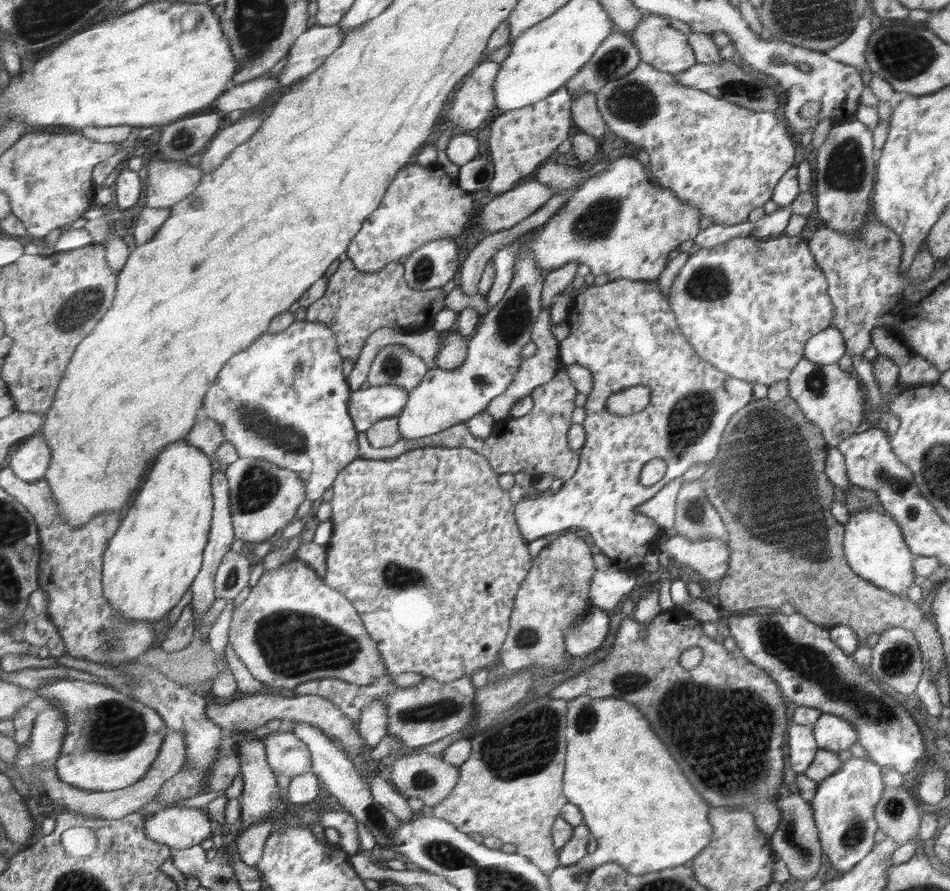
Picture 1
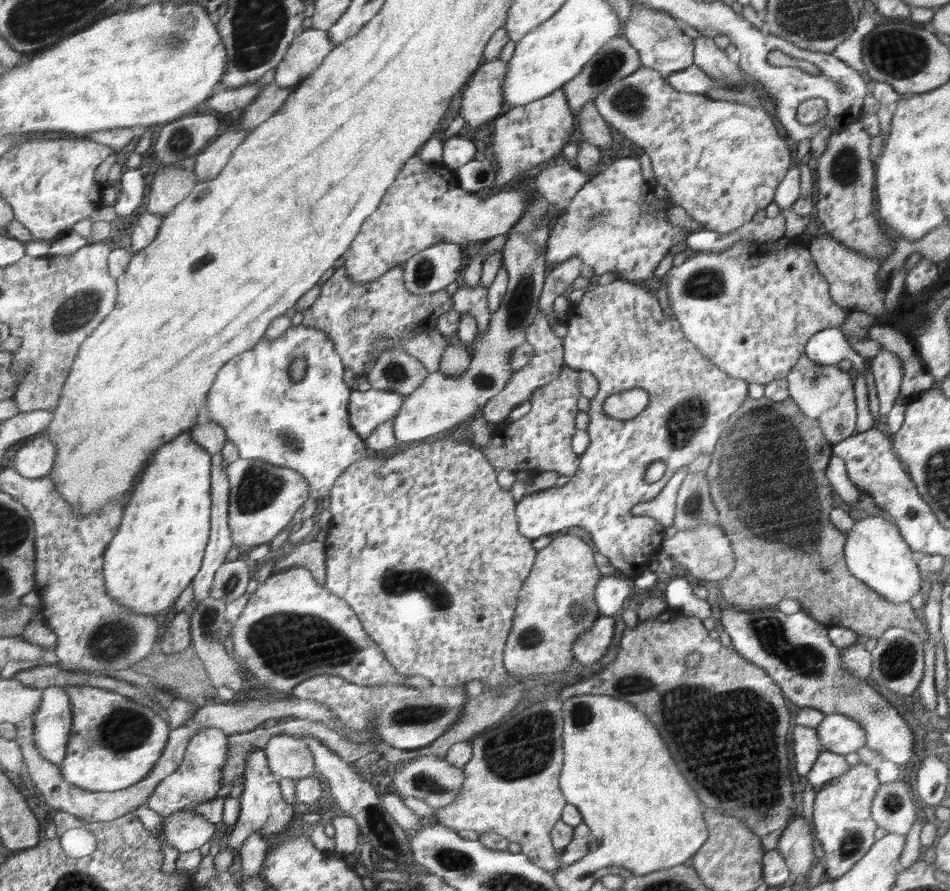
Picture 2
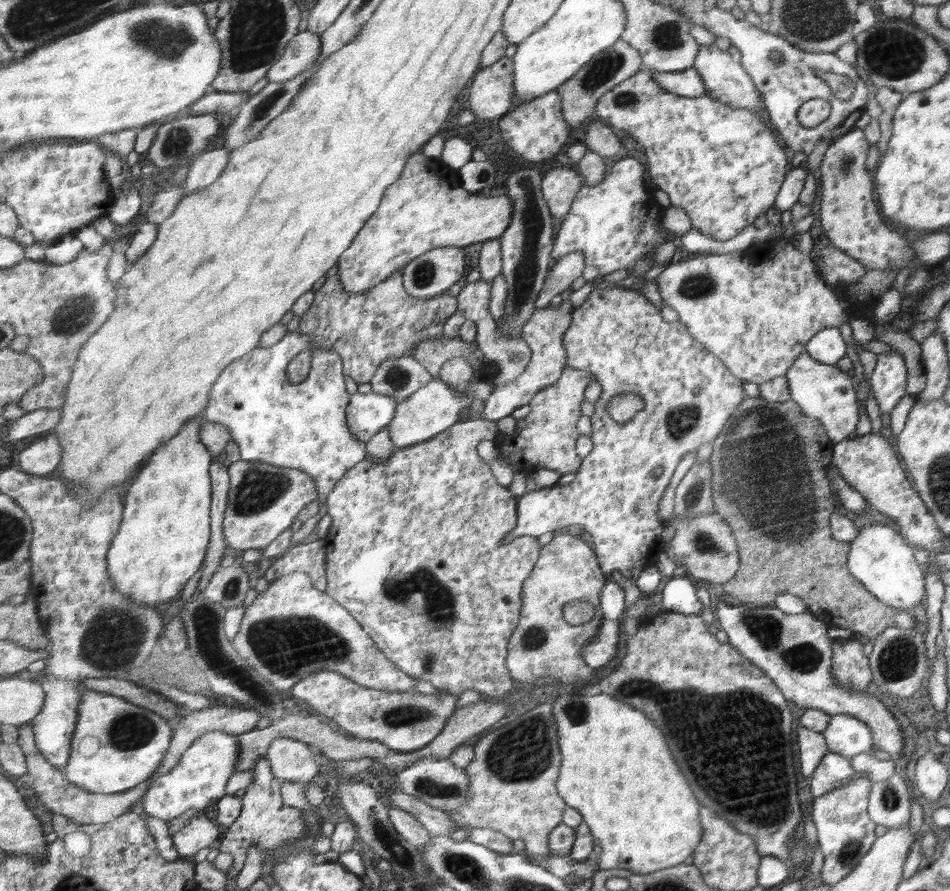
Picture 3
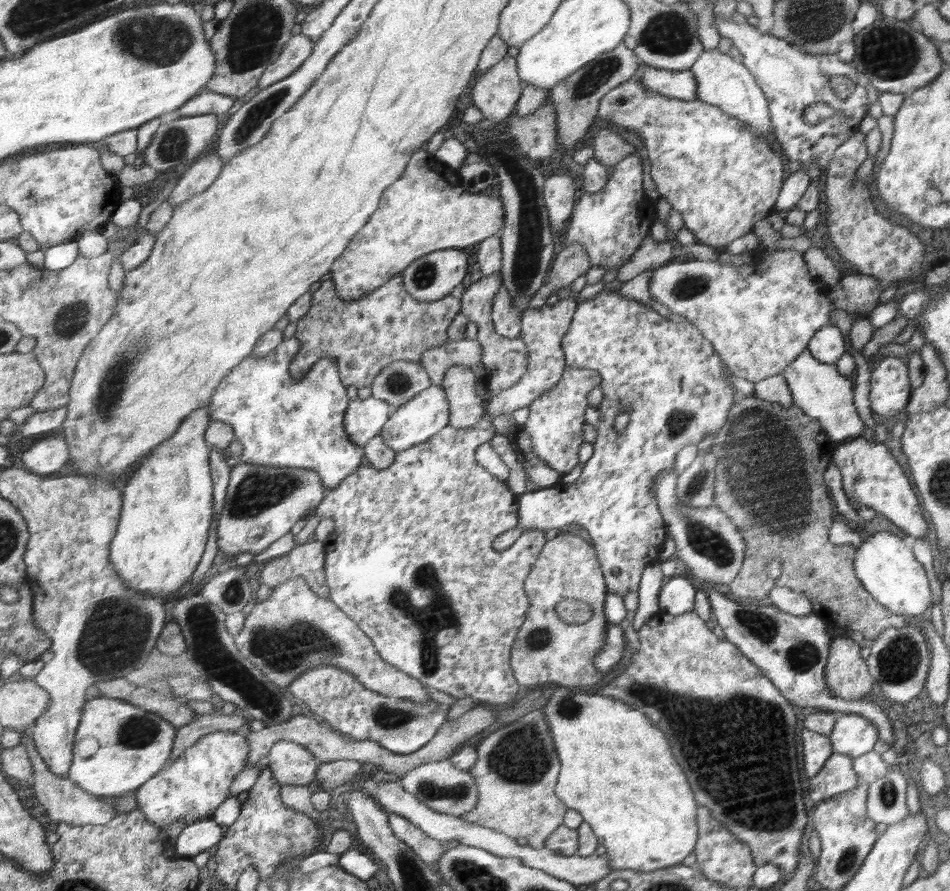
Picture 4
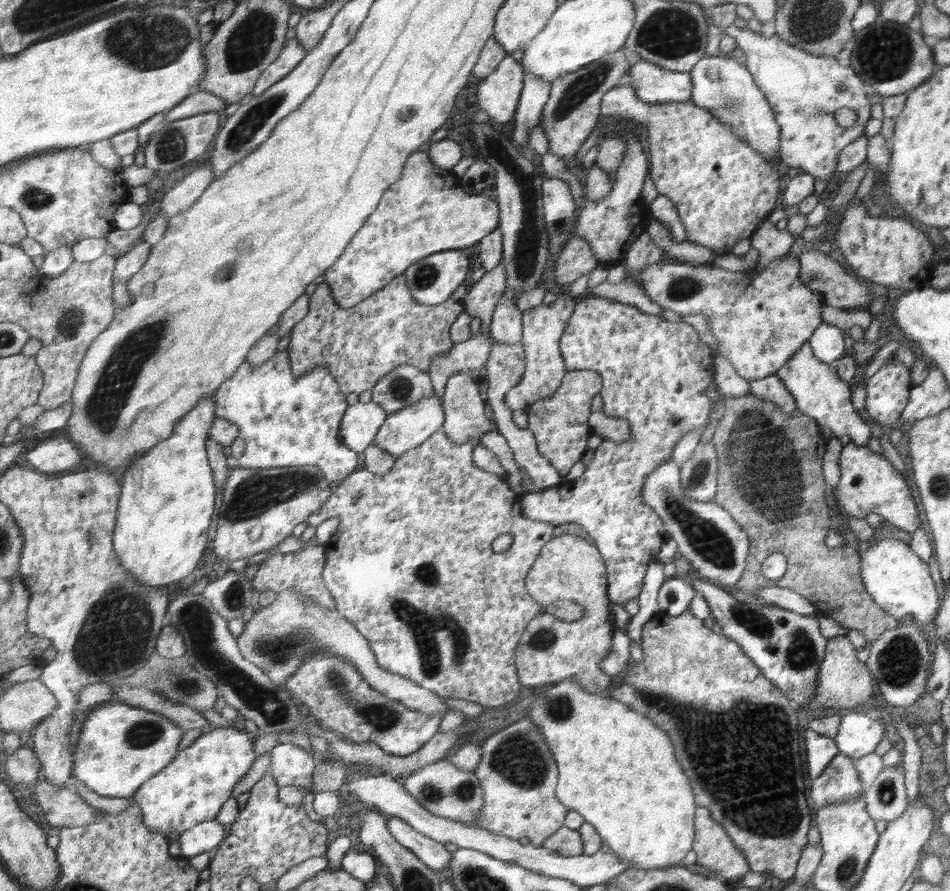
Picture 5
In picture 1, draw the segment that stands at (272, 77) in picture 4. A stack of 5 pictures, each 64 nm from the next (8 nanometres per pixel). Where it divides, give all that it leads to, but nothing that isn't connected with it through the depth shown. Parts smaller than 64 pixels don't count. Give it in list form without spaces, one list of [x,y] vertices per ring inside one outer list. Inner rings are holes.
[[[337,24],[308,27],[307,32],[296,40],[287,53],[286,64],[277,75],[279,85],[282,88],[294,85],[314,72],[340,46],[343,38],[344,32]]]

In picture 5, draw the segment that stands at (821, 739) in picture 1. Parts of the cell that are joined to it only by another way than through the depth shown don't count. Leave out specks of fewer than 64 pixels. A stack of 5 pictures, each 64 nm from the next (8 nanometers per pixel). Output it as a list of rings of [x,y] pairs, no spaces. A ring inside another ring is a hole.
[[[849,711],[841,714],[834,740],[840,754],[847,754],[855,760],[874,752],[882,738],[884,722],[880,716],[870,718],[868,711]]]

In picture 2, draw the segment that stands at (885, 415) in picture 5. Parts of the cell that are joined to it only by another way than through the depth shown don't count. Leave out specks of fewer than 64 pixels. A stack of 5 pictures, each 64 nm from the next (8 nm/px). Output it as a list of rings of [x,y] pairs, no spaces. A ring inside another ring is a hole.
[[[881,349],[870,363],[879,398],[879,414],[886,415],[896,404],[904,370],[893,352]]]

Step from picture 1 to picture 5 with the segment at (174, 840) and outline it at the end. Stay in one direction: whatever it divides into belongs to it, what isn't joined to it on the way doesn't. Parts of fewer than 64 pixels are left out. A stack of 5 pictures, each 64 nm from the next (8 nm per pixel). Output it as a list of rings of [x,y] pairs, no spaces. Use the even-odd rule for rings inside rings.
[[[218,820],[206,821],[181,835],[181,856],[193,857],[222,846],[228,834],[229,826]]]

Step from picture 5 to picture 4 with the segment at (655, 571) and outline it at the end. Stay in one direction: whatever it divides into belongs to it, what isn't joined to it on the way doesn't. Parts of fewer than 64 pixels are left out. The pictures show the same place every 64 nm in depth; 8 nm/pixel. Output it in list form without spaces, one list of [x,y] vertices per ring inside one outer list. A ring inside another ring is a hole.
[[[652,563],[646,566],[642,572],[642,582],[638,587],[638,601],[636,614],[632,626],[636,632],[644,626],[659,610],[658,597],[664,584],[664,575],[660,563]]]

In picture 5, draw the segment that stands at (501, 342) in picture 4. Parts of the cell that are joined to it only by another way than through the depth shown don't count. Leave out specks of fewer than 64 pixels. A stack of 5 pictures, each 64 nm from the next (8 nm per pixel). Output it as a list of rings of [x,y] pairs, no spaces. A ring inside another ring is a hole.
[[[500,262],[492,270],[486,271],[480,280],[468,285],[468,293],[462,300],[462,304],[466,314],[480,320],[480,332],[488,338],[488,342],[491,344],[490,358],[484,365],[484,382],[482,384],[483,395],[489,407],[488,414],[497,423],[497,432],[506,439],[508,446],[512,449],[515,463],[522,470],[525,477],[522,483],[525,490],[538,492],[543,489],[558,487],[565,480],[556,468],[550,464],[550,461],[538,452],[532,432],[523,431],[512,421],[513,410],[508,408],[505,403],[506,393],[521,381],[526,364],[526,354],[521,343],[500,345],[490,337],[491,318],[494,316],[496,306],[499,305],[499,300],[504,297],[507,290],[507,267]]]

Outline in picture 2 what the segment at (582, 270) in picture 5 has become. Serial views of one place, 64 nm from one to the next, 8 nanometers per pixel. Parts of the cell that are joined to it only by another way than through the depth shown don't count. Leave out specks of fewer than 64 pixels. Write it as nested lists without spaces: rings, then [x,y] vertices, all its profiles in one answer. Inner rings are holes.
[[[570,257],[562,264],[556,264],[552,272],[548,273],[542,297],[539,299],[539,310],[550,316],[550,320],[552,320],[551,330],[554,330],[554,334],[562,340],[568,334],[568,326],[566,323],[556,322],[558,318],[553,312],[554,299],[566,294],[566,290],[580,276],[580,270],[583,266],[584,263],[580,257]]]

